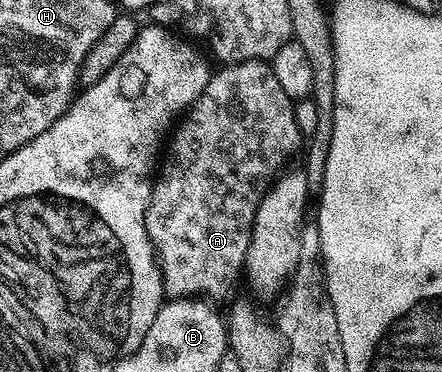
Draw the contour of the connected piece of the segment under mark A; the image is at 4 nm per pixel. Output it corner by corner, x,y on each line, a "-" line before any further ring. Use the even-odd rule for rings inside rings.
248,60
247,62
232,62
215,69
208,80
208,88
200,92
200,96
190,105
184,117
173,127
168,141
164,146
164,153
160,158
160,169
150,187
150,199
146,209
146,231
154,245
154,256
158,260
158,268
162,271
162,289
171,299
193,298
201,296
206,300
212,298
229,299
234,285
240,282
244,274
246,257
248,256
248,244
252,236
252,224
256,220
256,208
260,208
260,202
264,200
266,193
270,191
276,179
287,169
286,161
294,153
301,151
304,139
300,128
296,128
296,116
294,115
294,102
280,88
276,80
276,72
269,61

